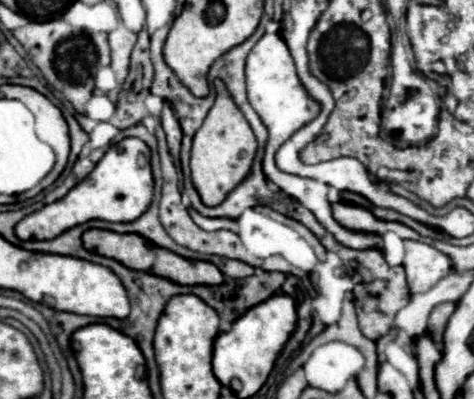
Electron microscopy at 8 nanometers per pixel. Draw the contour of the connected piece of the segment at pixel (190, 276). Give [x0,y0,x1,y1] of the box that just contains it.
[82,229,224,285]

